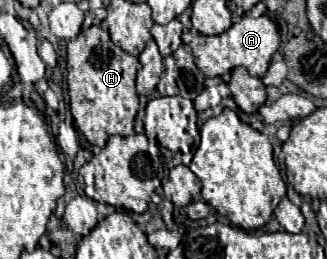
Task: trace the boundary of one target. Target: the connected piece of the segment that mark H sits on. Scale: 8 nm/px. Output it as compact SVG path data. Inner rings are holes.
M100 26L82 30L67 45L66 80L70 96L70 112L76 128L86 140L102 148L108 136L134 134L134 118L138 112L138 94L134 88L140 60L120 46L112 44L110 34Z

